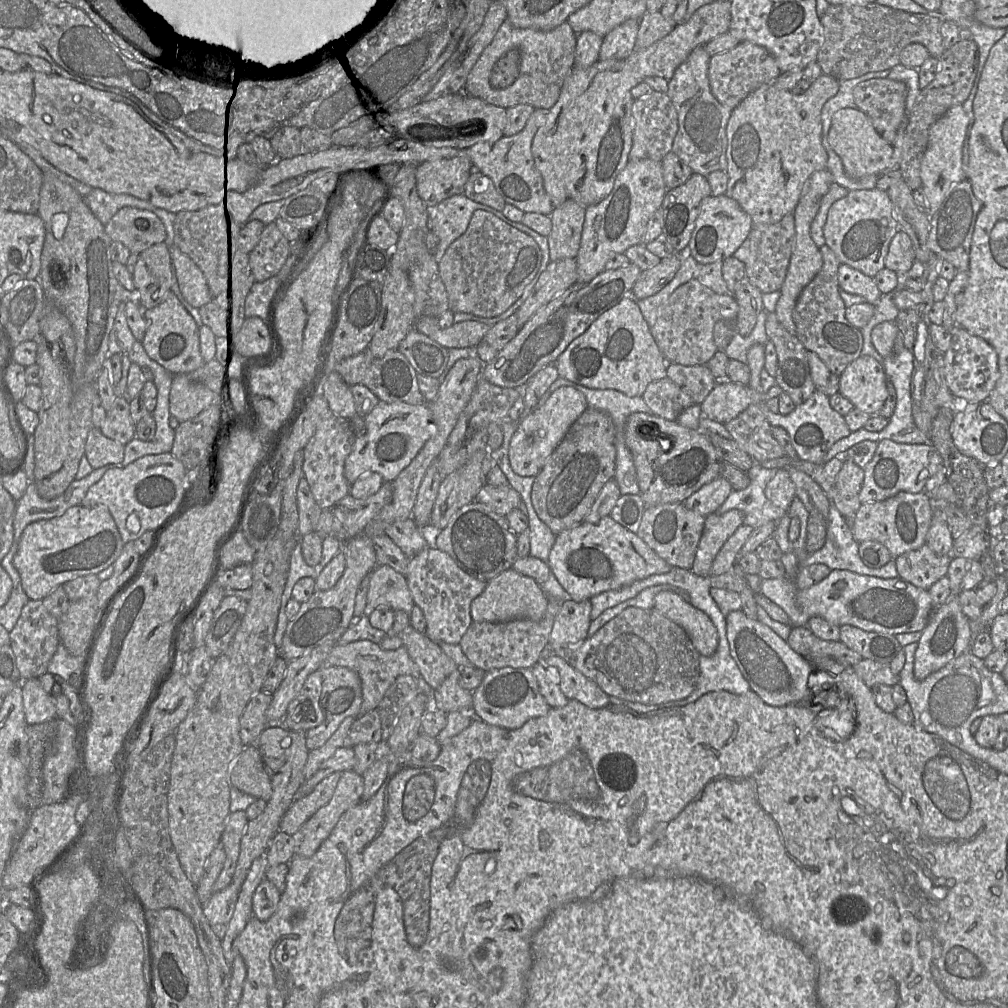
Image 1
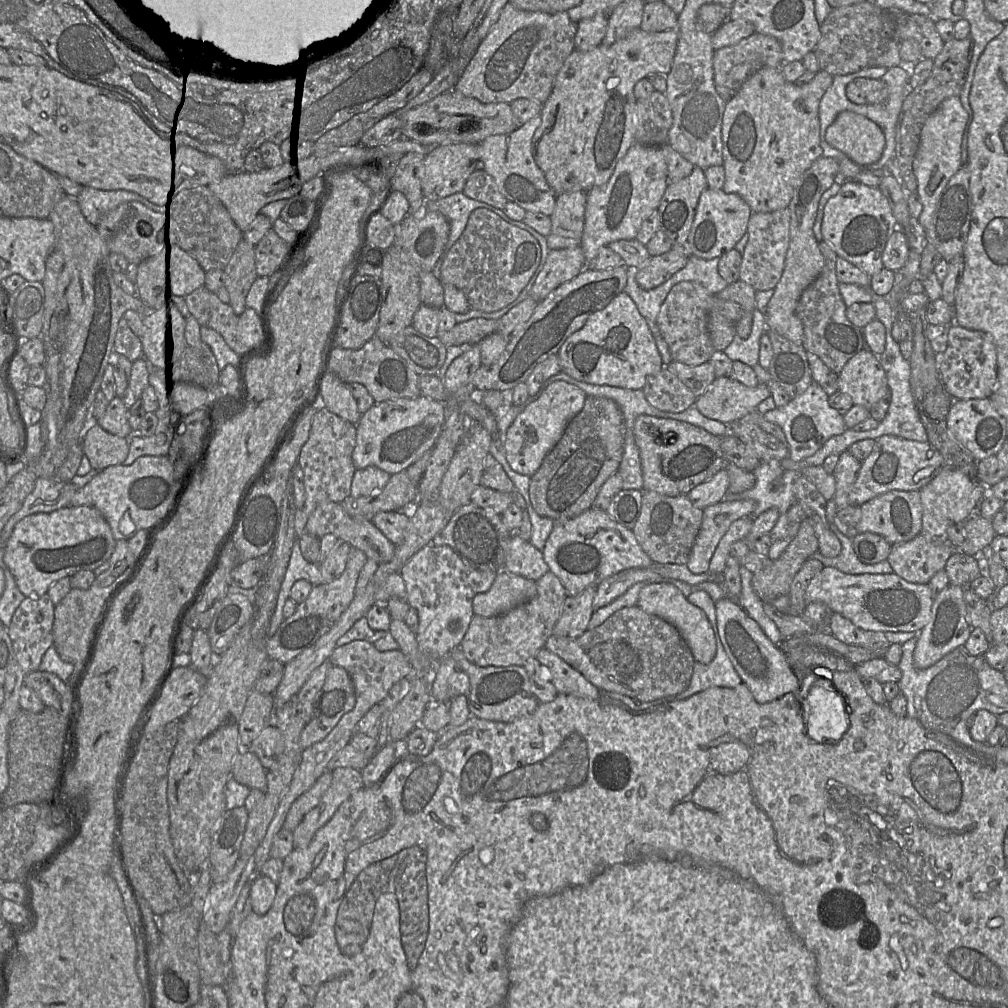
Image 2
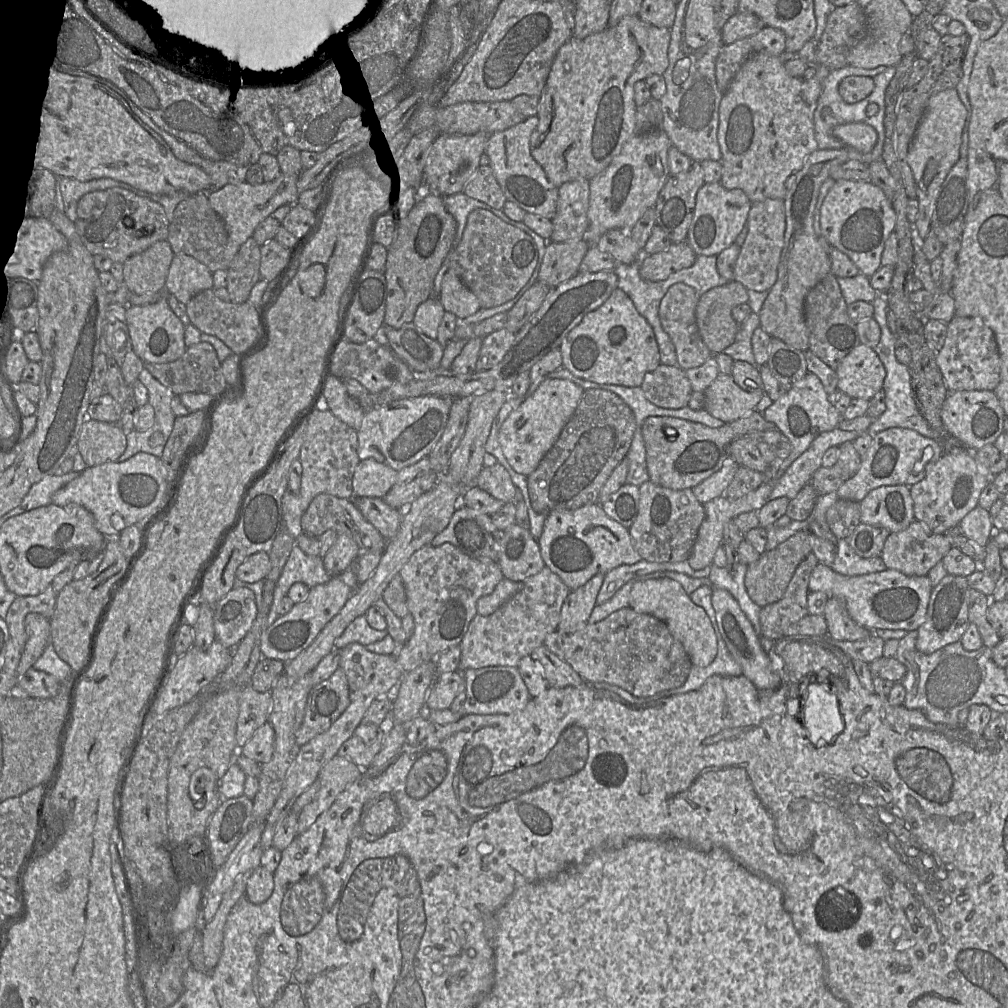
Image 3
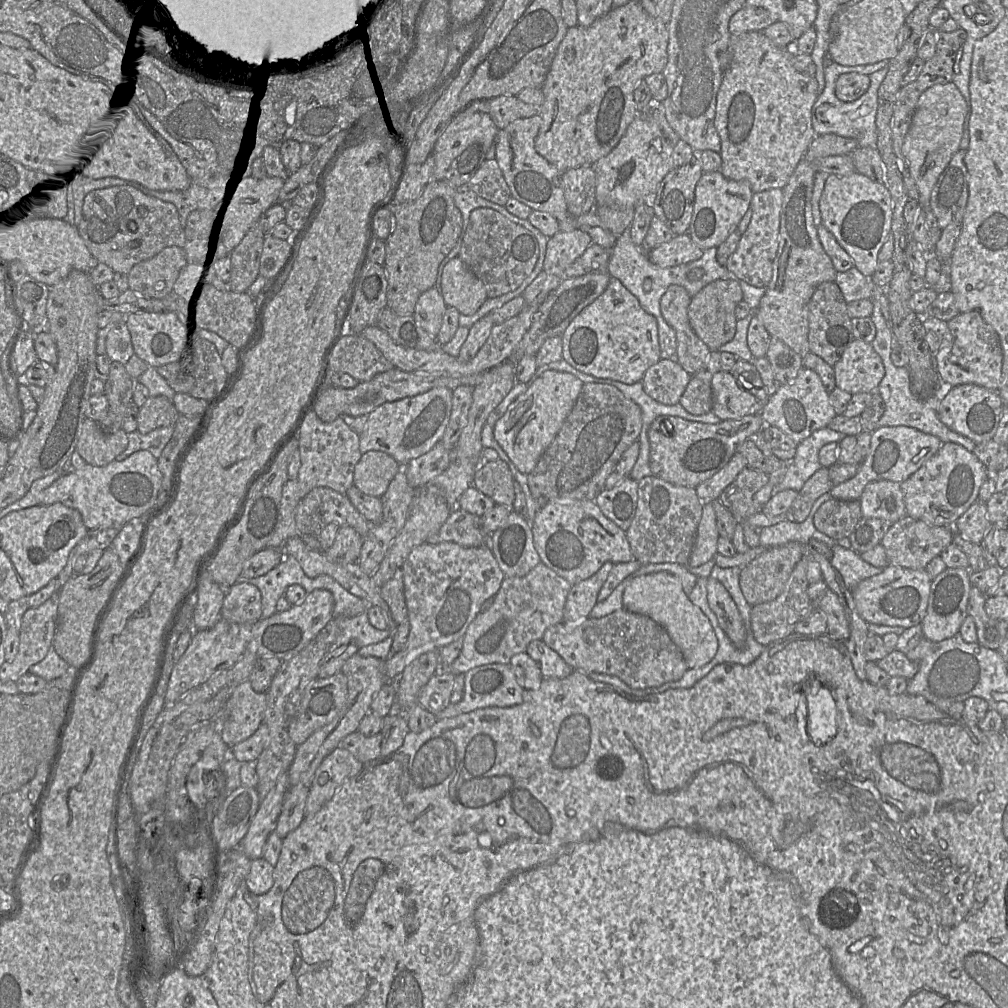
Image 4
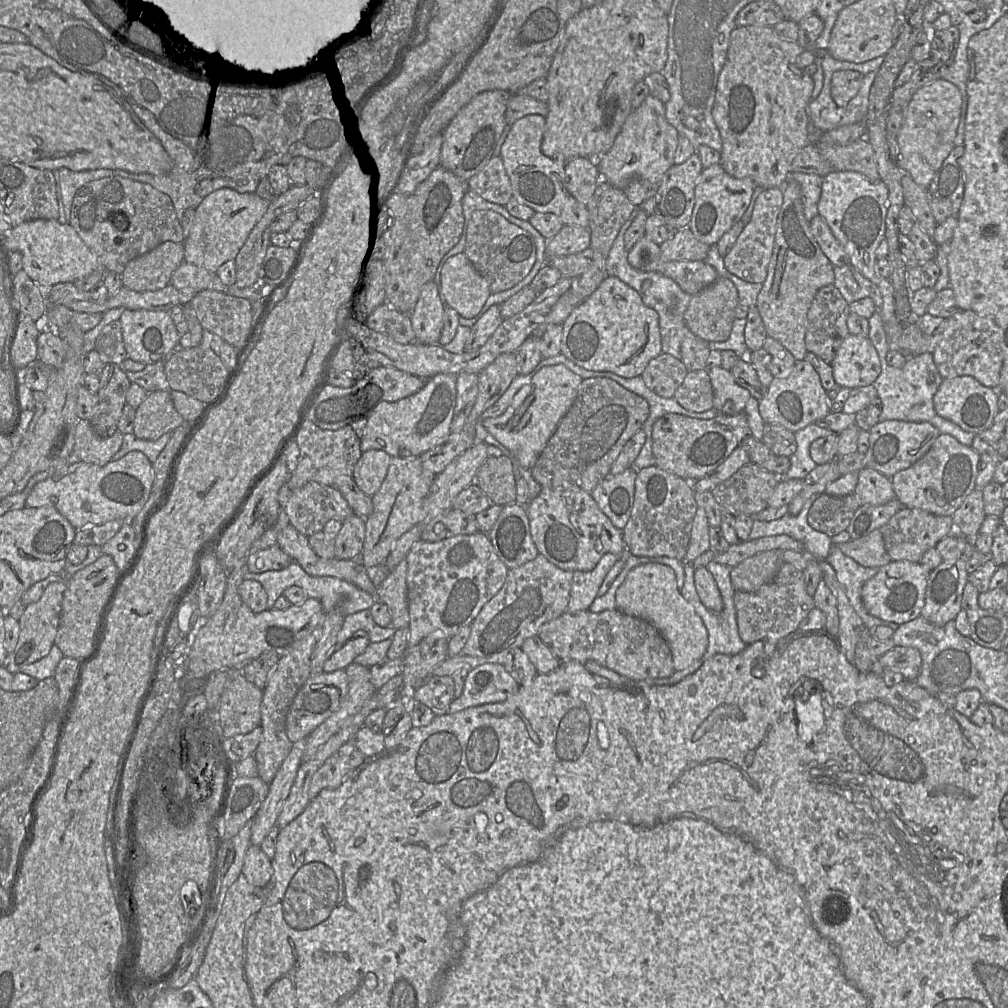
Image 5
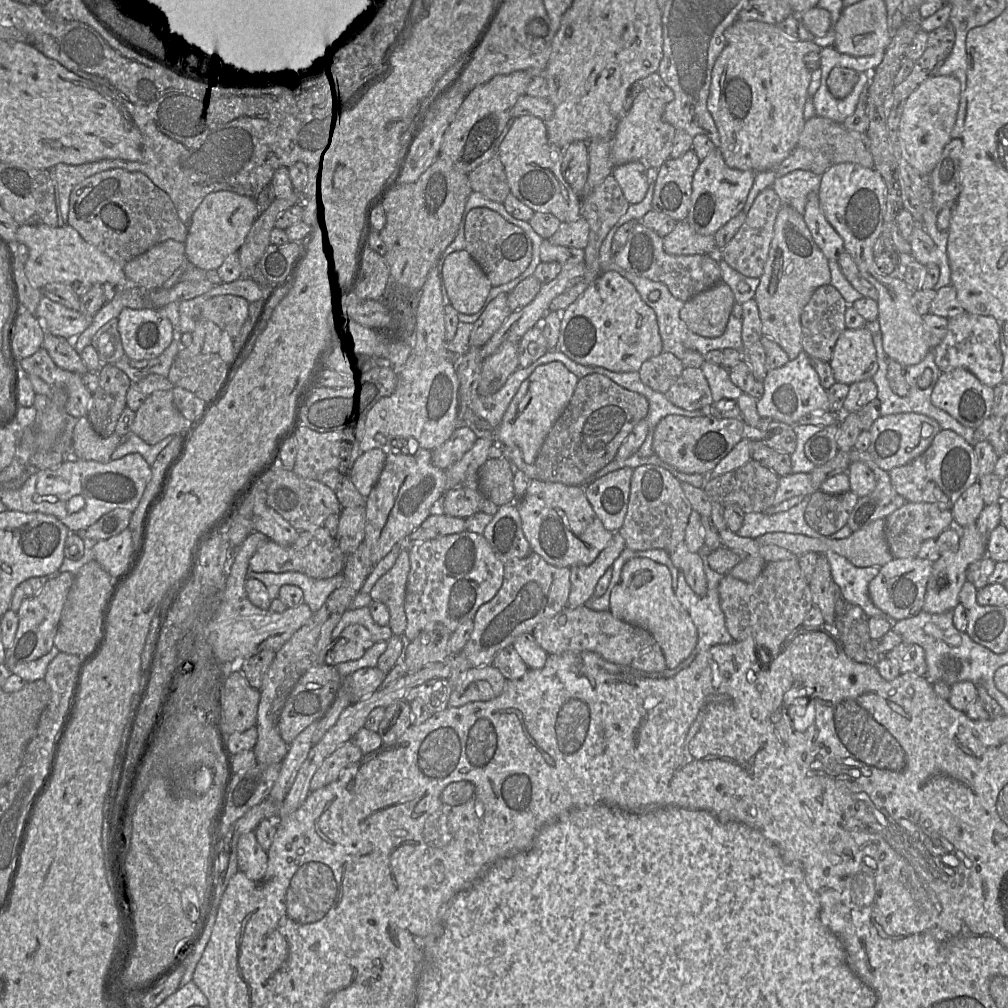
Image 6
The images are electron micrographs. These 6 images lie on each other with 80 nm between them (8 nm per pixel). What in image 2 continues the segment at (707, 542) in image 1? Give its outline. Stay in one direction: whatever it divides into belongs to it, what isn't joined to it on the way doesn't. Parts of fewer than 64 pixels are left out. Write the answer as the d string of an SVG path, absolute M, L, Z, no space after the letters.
M722 500L706 507L687 562L690 571L694 574L707 573L714 551L731 524L752 515L755 508L756 503L752 500Z

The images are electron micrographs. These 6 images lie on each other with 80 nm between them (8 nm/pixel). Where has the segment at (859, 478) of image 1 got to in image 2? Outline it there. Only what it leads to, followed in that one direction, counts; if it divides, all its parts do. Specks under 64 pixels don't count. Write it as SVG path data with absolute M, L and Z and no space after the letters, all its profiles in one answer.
M847 450L839 455L839 461L833 473L836 479L836 493L833 500L838 509L851 505L849 502L849 493L857 478L861 464Z

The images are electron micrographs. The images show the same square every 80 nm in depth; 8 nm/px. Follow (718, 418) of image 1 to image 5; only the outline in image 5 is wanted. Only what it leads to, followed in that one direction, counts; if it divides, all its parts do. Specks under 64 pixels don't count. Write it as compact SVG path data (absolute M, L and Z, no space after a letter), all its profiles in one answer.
M721 366L713 367L707 372L713 387L713 408L722 412L724 404L732 401L732 410L724 413L730 414L729 416L744 413L747 401L751 397L750 392L735 382L731 371Z

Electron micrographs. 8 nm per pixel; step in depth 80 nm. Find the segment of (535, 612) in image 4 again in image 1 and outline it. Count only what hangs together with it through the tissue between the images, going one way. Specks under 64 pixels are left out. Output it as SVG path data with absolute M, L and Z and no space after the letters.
M548 599L546 613L539 621L519 619L499 623L472 622L459 645L470 664L485 671L505 667L532 668L549 642L554 620L562 603L556 599Z

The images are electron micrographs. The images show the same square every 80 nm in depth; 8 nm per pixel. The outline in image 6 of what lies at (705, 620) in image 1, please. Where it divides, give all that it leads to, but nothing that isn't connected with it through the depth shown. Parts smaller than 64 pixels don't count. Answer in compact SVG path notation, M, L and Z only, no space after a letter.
M635 557L624 564L620 582L610 595L609 611L618 619L650 632L664 654L668 669L676 668L697 645L697 628L675 595L669 569L650 558Z

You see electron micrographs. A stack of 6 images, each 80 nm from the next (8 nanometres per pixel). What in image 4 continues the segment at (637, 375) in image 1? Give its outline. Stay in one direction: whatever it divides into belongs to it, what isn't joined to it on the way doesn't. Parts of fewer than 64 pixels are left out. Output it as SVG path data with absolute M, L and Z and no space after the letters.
M611 277L604 292L565 329L562 335L562 355L567 363L585 374L628 385L637 383L642 381L647 369L661 359L657 320L641 307L638 299L617 278Z

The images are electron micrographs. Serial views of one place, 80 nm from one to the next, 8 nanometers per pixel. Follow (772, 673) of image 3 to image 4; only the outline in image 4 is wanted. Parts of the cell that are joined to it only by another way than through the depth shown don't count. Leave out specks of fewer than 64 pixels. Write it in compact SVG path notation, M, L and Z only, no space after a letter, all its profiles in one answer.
M708 577L706 586L708 605L715 614L720 628L735 647L743 648L747 632L734 600L718 580Z

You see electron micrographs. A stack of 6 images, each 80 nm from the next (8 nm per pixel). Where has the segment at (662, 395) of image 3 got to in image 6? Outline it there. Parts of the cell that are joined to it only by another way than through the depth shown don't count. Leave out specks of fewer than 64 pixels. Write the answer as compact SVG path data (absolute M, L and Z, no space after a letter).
M670 352L646 360L640 370L641 381L657 392L665 394L681 375L684 365L682 360Z

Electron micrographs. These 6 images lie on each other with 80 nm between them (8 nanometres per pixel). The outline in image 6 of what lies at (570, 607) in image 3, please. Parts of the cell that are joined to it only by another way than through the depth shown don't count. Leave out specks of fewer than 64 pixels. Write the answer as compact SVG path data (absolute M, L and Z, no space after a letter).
M615 532L610 544L600 552L591 564L570 567L569 607L576 608L588 605L594 597L597 582L625 548L624 538L619 532Z

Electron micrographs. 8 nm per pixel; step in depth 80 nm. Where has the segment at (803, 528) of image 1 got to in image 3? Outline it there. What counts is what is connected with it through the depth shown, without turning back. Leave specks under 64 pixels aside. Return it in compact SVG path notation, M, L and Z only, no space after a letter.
M838 539L836 557L830 567L845 576L865 575L887 569L881 557L863 558L854 552L845 539Z

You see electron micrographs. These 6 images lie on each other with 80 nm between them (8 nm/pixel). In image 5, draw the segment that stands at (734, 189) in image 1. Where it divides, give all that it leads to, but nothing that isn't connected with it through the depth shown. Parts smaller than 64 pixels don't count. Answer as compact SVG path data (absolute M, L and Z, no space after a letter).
M743 26L732 30L712 108L712 116L722 140L720 164L729 175L735 178L749 177L756 186L764 189L783 188L796 155L806 145L814 143L817 133L812 131L808 116L814 81L811 75L797 66L797 57L803 51L798 42L781 38L771 26Z

